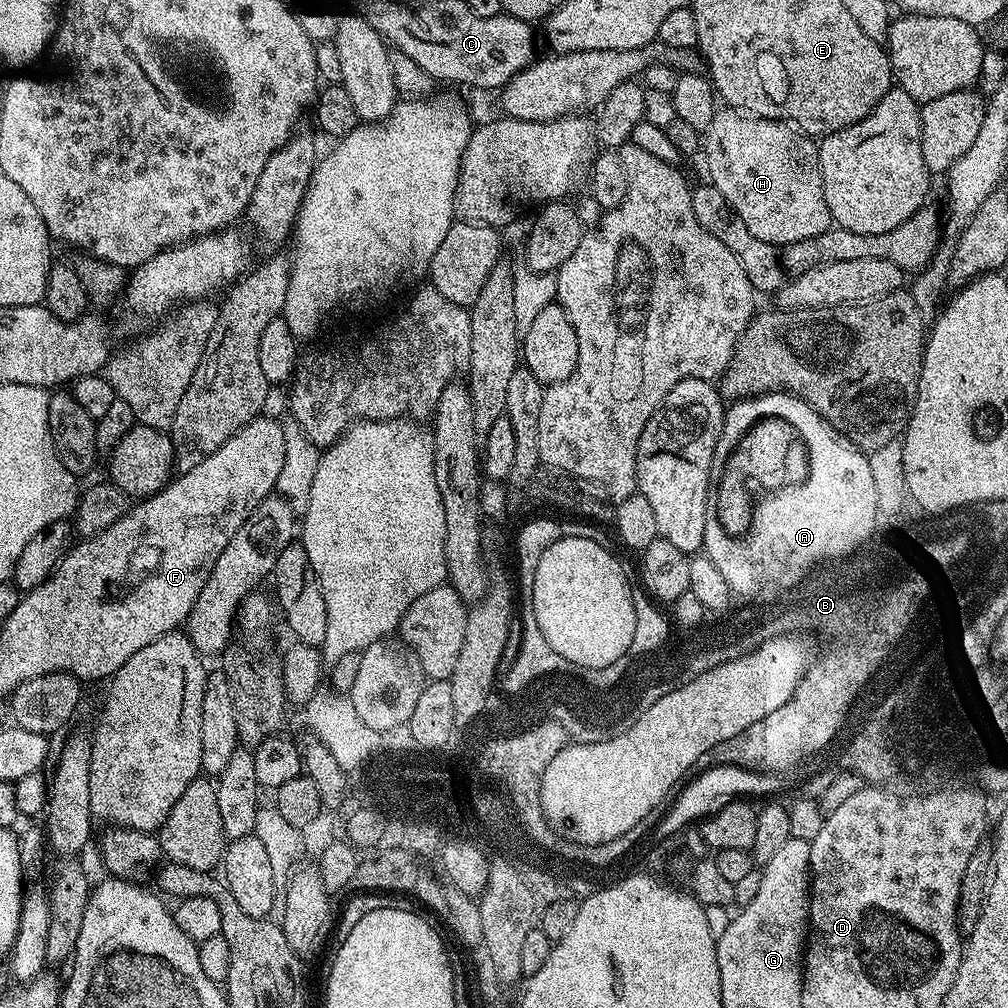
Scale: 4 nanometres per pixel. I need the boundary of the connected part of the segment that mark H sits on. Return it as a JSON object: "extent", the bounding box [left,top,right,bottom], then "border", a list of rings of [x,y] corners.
{"extent":[702,106,833,244],"border":[[[724,106],[702,133],[702,160],[708,163],[711,187],[722,190],[722,198],[746,222],[746,230],[754,238],[789,244],[815,238],[833,227],[822,190],[820,149],[817,141],[799,128]]]}

